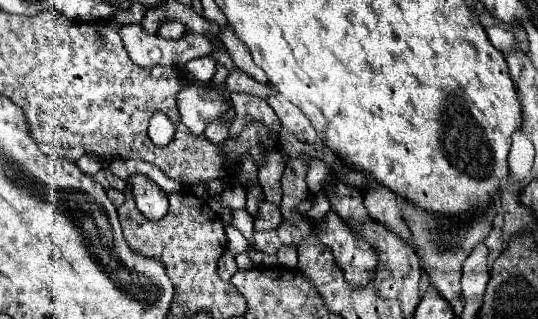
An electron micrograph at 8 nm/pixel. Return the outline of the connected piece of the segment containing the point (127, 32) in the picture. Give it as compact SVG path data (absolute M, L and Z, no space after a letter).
M135 24L121 26L117 32L125 44L129 58L143 68L169 66L183 70L189 60L209 56L213 50L213 44L205 36L193 32L187 32L179 40L163 40L157 34L149 36L141 32L141 26Z

